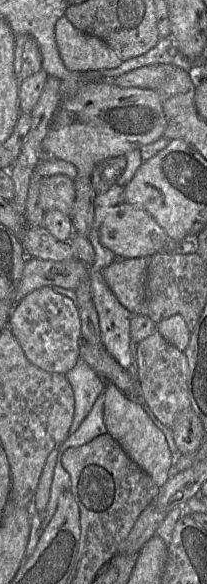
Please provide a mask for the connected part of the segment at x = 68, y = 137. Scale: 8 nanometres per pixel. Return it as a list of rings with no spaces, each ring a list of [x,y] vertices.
[[[112,81],[88,82],[73,98],[62,102],[42,140],[41,147],[44,156],[73,164],[78,171],[77,178],[91,177],[93,170],[101,161],[126,155],[163,137],[166,125],[165,114],[156,90],[121,88]]]

